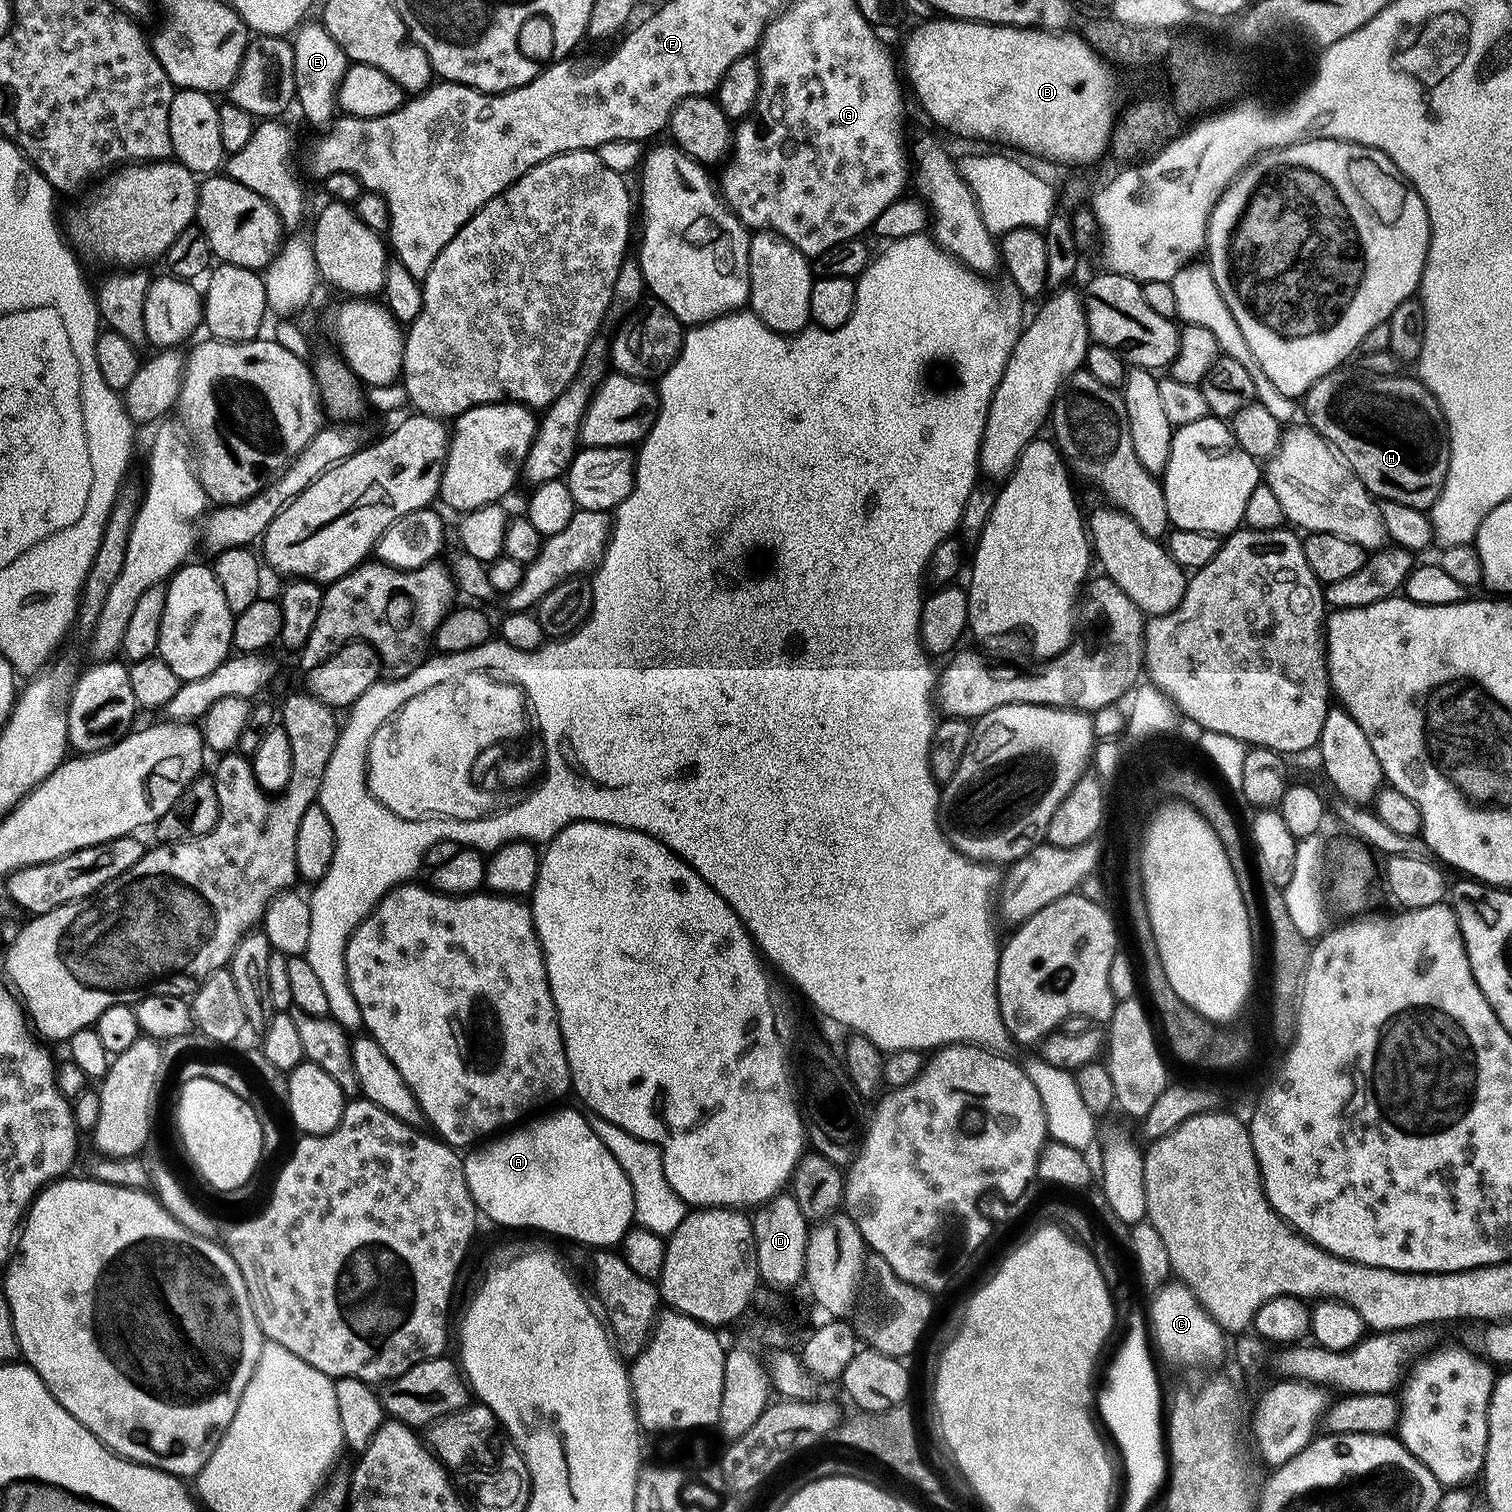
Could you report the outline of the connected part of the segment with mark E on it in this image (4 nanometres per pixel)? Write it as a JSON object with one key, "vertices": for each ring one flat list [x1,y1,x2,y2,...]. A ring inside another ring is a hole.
{"vertices":[[301,23,291,37,294,50,294,82,296,83,295,103,298,108,300,104,305,118,310,123,328,126,333,123,334,117,337,115,336,92,340,88,350,61,348,55,342,50,342,46,338,46,338,42,334,42,334,38,330,38,323,23,308,23]]}

